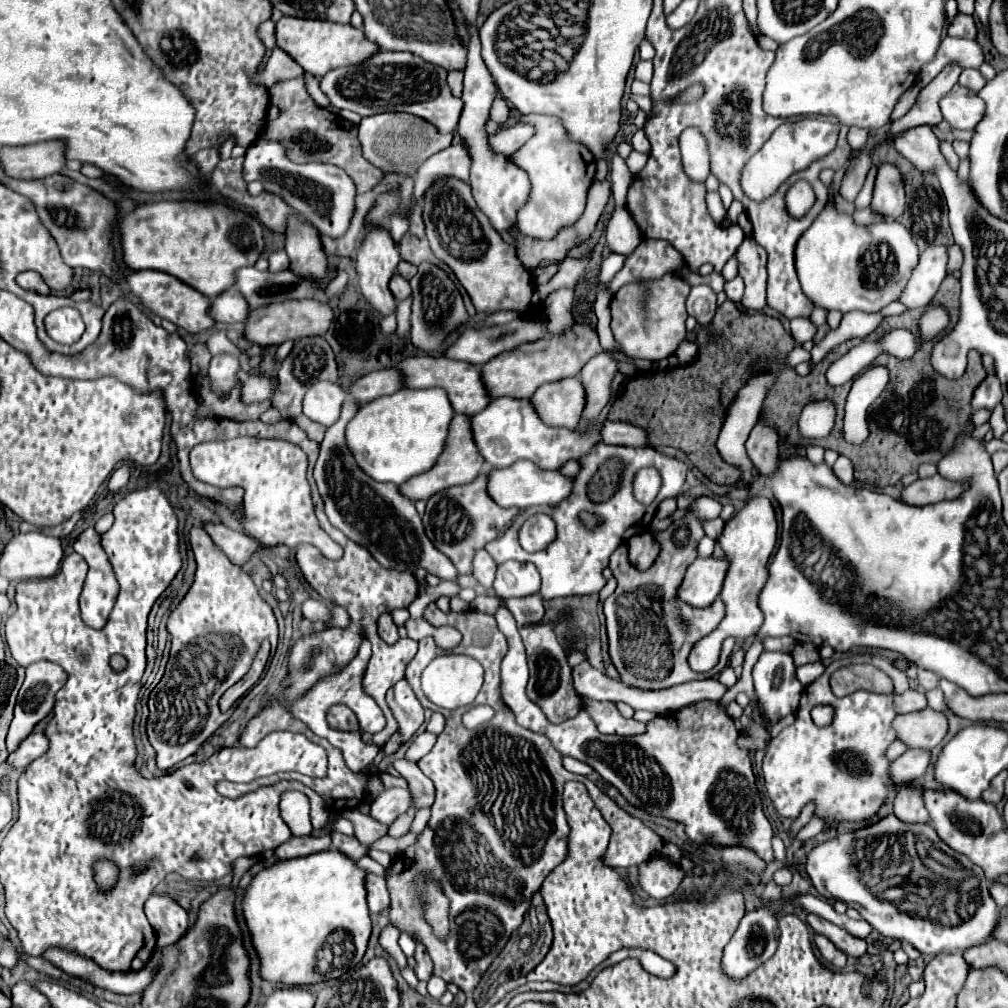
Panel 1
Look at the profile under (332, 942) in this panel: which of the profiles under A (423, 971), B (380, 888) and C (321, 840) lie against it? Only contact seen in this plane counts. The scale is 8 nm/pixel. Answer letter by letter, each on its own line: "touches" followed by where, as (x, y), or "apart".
A: apart
B: touches (366, 894)
C: touches (304, 855)

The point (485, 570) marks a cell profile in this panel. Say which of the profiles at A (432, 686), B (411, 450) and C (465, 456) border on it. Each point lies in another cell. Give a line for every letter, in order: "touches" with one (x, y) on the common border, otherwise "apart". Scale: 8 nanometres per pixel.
A: apart
B: apart
C: apart

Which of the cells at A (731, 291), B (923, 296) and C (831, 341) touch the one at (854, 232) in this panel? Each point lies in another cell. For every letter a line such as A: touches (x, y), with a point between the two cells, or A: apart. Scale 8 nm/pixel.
A: apart
B: touches (908, 277)
C: touches (861, 311)

